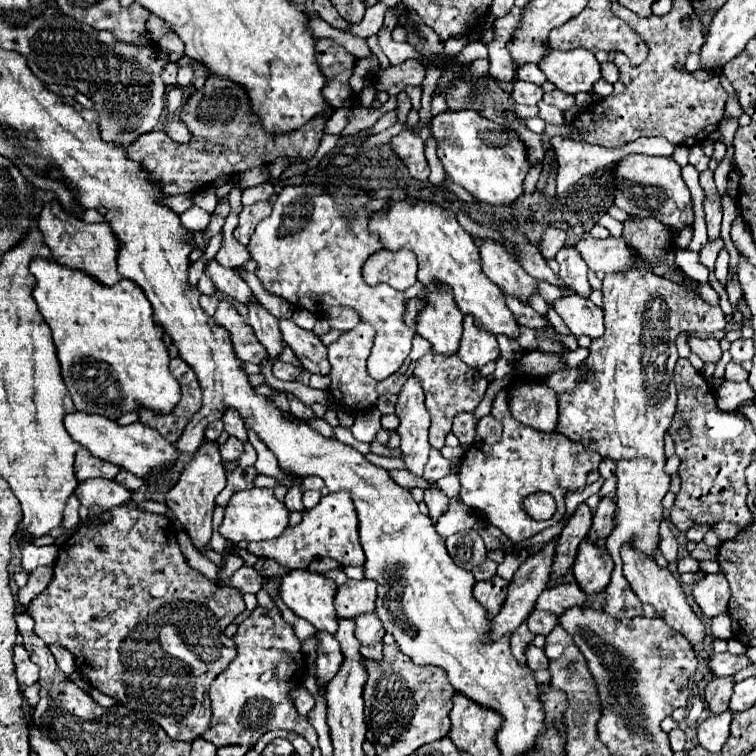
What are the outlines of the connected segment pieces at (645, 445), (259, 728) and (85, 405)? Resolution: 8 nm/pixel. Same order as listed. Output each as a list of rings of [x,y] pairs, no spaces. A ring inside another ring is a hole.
[[[628,216],[622,222],[624,232],[622,240],[632,248],[632,252],[642,258],[646,264],[626,270],[626,272],[612,272],[604,278],[602,294],[604,294],[604,324],[606,332],[600,338],[594,338],[590,344],[590,356],[584,360],[588,372],[580,378],[576,390],[562,394],[558,398],[560,410],[560,434],[568,436],[572,442],[578,442],[602,458],[610,458],[616,464],[616,514],[614,514],[614,530],[606,538],[606,550],[614,560],[612,580],[606,588],[606,604],[604,612],[610,616],[634,618],[642,614],[642,602],[630,588],[628,580],[622,574],[622,560],[620,548],[630,544],[632,548],[648,554],[654,558],[656,548],[660,544],[660,522],[664,516],[662,498],[668,492],[670,476],[664,472],[664,434],[674,418],[676,412],[676,386],[674,386],[674,366],[678,360],[676,352],[676,336],[680,332],[696,332],[696,334],[712,334],[726,328],[724,312],[720,308],[710,306],[698,294],[698,282],[692,278],[684,278],[682,282],[672,282],[664,276],[654,274],[654,260],[664,260],[672,270],[682,272],[674,264],[674,234],[672,228],[660,222],[658,218],[638,218]]]
[[[258,606],[244,622],[240,622],[238,632],[232,636],[232,640],[238,654],[230,662],[230,666],[214,678],[210,686],[212,724],[210,730],[202,734],[202,738],[210,740],[218,748],[230,744],[254,746],[260,734],[274,728],[286,728],[304,736],[310,746],[316,746],[316,730],[306,718],[296,712],[290,696],[298,682],[302,682],[306,660],[300,652],[300,640],[282,620],[280,612]]]
[[[40,256],[32,258],[30,274],[35,280],[32,295],[40,314],[52,330],[52,340],[62,366],[62,378],[76,410],[96,412],[108,418],[118,418],[138,406],[152,408],[160,414],[174,410],[180,400],[180,384],[168,370],[168,348],[164,346],[162,334],[152,320],[152,306],[136,282],[124,278],[116,286],[106,286],[82,270],[64,266],[54,258]]]

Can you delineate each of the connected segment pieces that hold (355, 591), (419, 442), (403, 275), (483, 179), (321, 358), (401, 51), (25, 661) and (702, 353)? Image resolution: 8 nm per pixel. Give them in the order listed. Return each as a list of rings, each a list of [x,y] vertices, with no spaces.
[[[346,580],[336,592],[336,612],[340,618],[356,618],[376,610],[378,584],[374,580]]]
[[[412,374],[402,390],[398,392],[396,402],[396,416],[400,416],[400,426],[396,432],[400,434],[400,450],[402,460],[406,462],[406,470],[414,476],[422,476],[424,464],[432,450],[428,442],[428,428],[430,428],[430,414],[424,406],[424,390],[420,380]]]
[[[406,248],[396,252],[380,250],[372,254],[362,268],[362,276],[370,286],[386,282],[400,292],[404,292],[418,280],[416,272],[418,272],[416,256]]]
[[[474,110],[444,112],[432,118],[432,134],[438,144],[436,152],[446,176],[454,184],[466,188],[476,200],[490,206],[502,206],[512,204],[522,196],[522,182],[530,170],[524,144],[500,124],[486,120]]]
[[[280,318],[280,330],[282,330],[284,342],[294,350],[302,368],[306,368],[312,374],[330,372],[330,364],[326,358],[326,346],[314,332],[296,326],[294,320],[288,320],[288,318]]]
[[[386,30],[378,32],[378,44],[380,44],[382,52],[388,56],[392,66],[398,66],[408,58],[420,56],[420,54],[416,54],[416,50],[412,50],[412,46],[408,46],[408,42],[394,42],[390,32],[386,32]]]
[[[22,644],[14,646],[14,666],[16,678],[22,686],[32,686],[38,680],[38,666],[30,660],[28,650]]]
[[[688,336],[686,338],[686,342],[688,342],[688,346],[690,346],[690,350],[696,354],[696,356],[700,356],[706,364],[708,362],[718,362],[720,360],[720,356],[722,356],[722,350],[720,350],[720,344],[718,344],[718,340],[716,338],[696,338],[696,336]]]

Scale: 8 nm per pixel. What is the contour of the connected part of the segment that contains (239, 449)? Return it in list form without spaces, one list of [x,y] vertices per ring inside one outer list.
[[[228,438],[222,446],[220,446],[220,454],[224,460],[238,460],[244,452],[244,444],[238,438]]]

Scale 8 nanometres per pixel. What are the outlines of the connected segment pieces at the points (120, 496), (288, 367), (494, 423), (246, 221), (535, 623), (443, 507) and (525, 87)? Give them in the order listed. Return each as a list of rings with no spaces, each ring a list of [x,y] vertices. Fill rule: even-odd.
[[[106,478],[82,480],[82,482],[78,482],[78,488],[74,494],[82,506],[88,506],[88,508],[100,506],[104,510],[120,506],[132,498],[130,490],[116,484],[114,480],[106,480]]]
[[[274,362],[274,376],[280,380],[298,380],[302,374],[300,366],[294,364],[284,364],[284,362]]]
[[[490,414],[484,416],[478,426],[476,426],[476,442],[484,442],[484,444],[496,444],[502,438],[502,426],[496,418],[492,418]]]
[[[256,202],[252,206],[244,206],[240,216],[238,216],[238,226],[234,230],[234,238],[240,242],[240,244],[248,244],[250,242],[250,236],[256,228],[256,224],[266,218],[270,214],[272,206],[268,202]]]
[[[532,610],[532,614],[526,620],[528,630],[534,634],[548,634],[558,622],[556,622],[556,614],[548,614],[542,610]]]
[[[430,484],[430,490],[424,492],[424,502],[426,502],[426,506],[430,510],[430,518],[434,522],[448,510],[448,496],[436,484]]]
[[[514,80],[512,82],[512,98],[518,104],[538,104],[542,100],[542,90],[540,86],[524,80]]]

